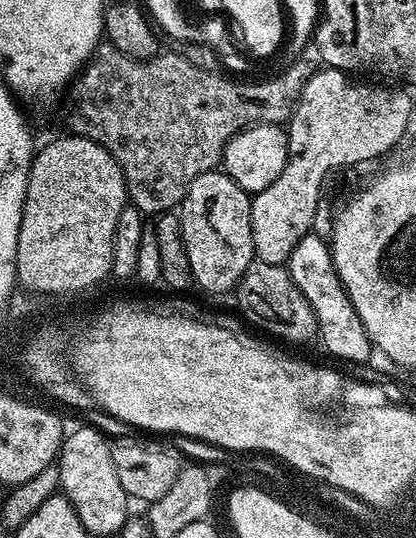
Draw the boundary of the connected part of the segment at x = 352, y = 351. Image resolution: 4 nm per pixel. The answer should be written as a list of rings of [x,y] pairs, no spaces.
[[[312,232],[306,234],[293,248],[289,260],[285,263],[285,269],[291,273],[293,284],[305,296],[305,300],[313,308],[315,313],[315,325],[317,327],[318,341],[323,341],[323,346],[335,358],[340,358],[344,364],[366,363],[370,354],[373,354],[371,337],[365,332],[365,324],[361,322],[361,316],[357,314],[357,308],[349,300],[345,288],[335,271],[335,265],[331,259],[331,247],[328,239],[320,238]]]

